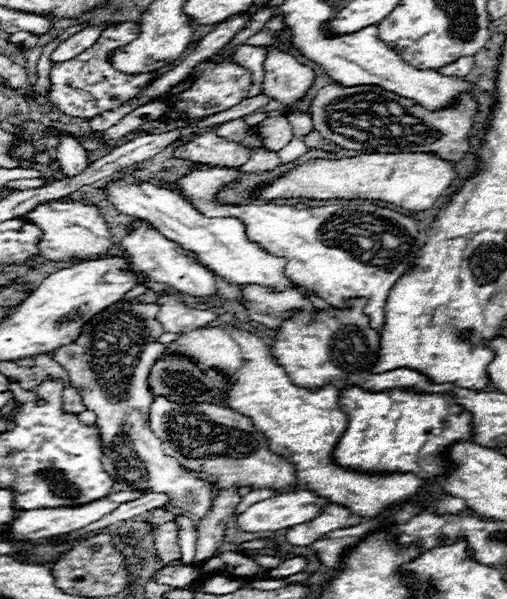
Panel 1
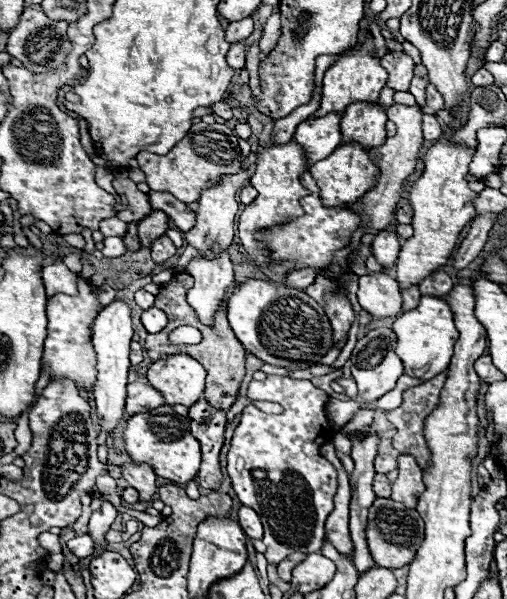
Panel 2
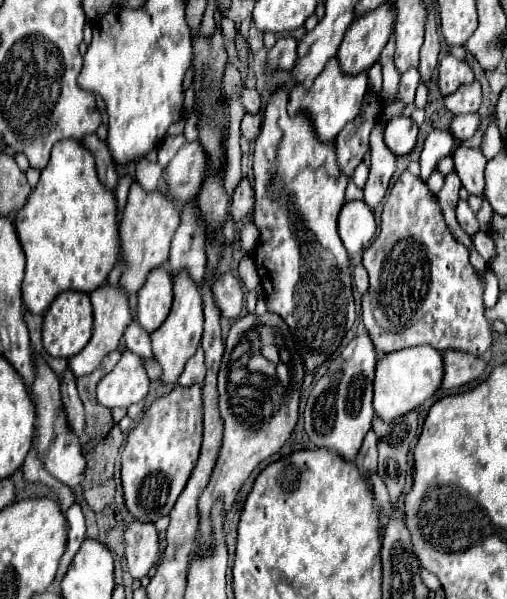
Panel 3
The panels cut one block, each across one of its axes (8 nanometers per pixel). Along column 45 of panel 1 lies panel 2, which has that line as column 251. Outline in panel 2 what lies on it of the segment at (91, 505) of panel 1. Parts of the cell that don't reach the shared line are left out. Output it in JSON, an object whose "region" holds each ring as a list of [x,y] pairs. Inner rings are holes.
{"region":[[[242,506],[240,512],[238,512],[238,522],[242,526],[242,530],[252,538],[252,540],[260,540],[262,538],[262,524],[260,524],[260,518],[258,514],[248,508],[248,506]]]}

